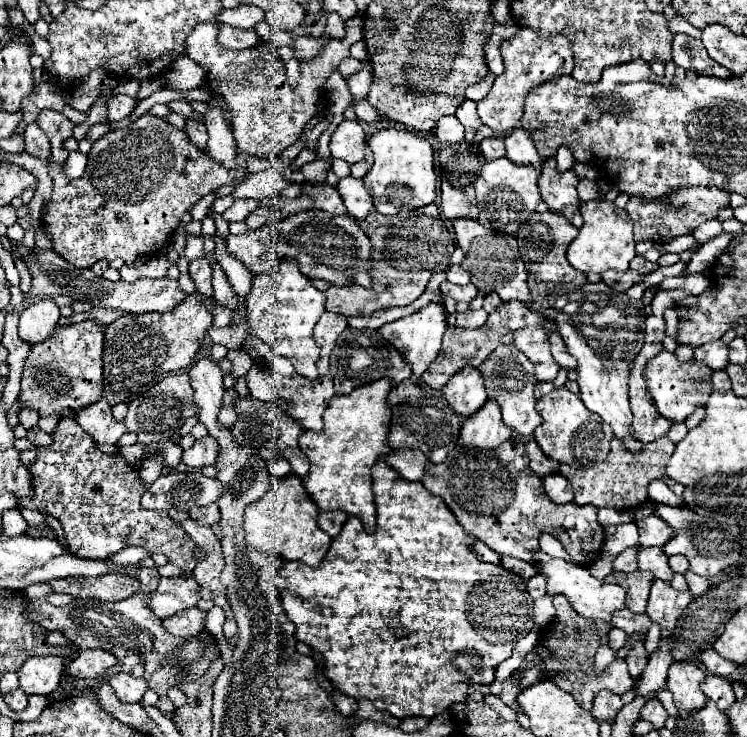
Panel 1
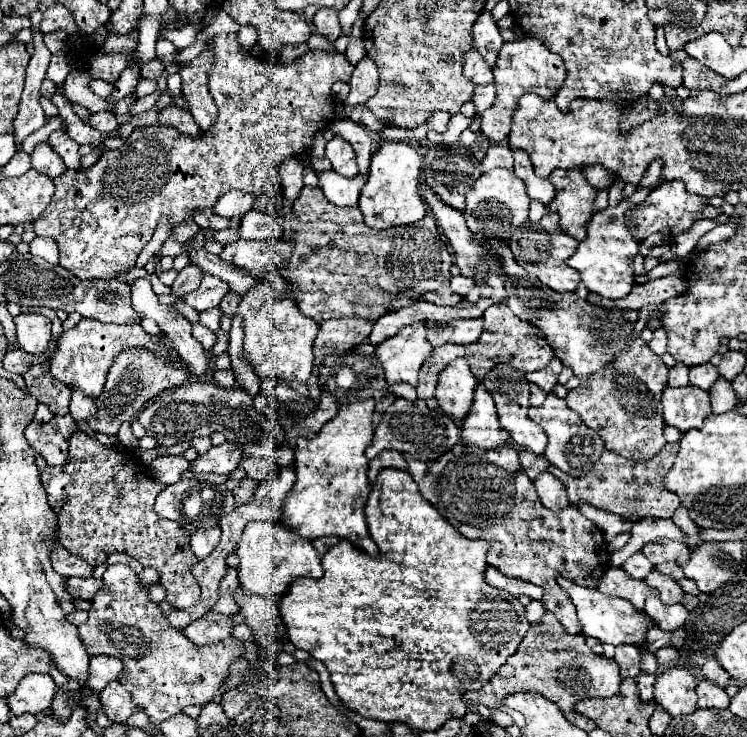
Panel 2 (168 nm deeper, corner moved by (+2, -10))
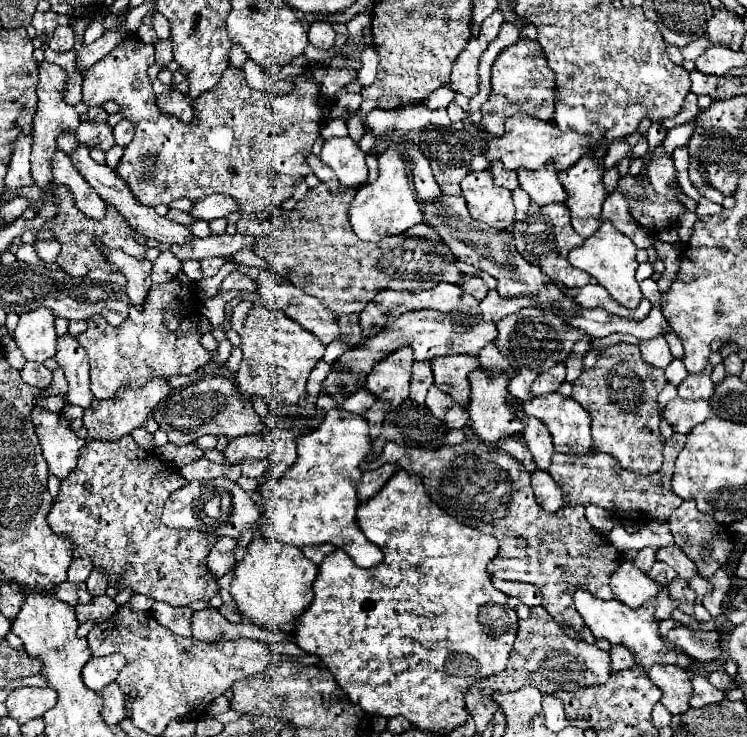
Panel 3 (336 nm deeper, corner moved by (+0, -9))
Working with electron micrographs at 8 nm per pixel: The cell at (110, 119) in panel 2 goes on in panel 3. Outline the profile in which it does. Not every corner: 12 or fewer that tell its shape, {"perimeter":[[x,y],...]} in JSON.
{"perimeter":[[83,121],[77,141],[89,149],[111,149],[113,127],[109,123]]}

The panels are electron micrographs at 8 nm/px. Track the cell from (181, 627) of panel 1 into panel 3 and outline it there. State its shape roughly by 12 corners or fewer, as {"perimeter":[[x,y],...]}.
{"perimeter":[[217,609],[195,611],[193,637],[203,643],[241,637],[267,645],[289,635],[251,623],[233,625]]}

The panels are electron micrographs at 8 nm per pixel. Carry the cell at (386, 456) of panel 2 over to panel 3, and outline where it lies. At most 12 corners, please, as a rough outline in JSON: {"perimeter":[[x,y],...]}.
{"perimeter":[[385,463],[365,471],[357,483],[359,501],[373,495],[399,467]]}

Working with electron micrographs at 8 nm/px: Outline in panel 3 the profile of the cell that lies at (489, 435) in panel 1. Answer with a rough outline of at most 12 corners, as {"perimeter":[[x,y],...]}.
{"perimeter":[[469,373],[471,431],[495,445],[523,431],[507,377]]}

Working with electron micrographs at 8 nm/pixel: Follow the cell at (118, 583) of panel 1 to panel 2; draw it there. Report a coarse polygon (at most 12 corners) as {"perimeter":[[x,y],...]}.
{"perimeter":[[69,578],[67,590],[77,600],[93,600],[103,586],[97,578]]}

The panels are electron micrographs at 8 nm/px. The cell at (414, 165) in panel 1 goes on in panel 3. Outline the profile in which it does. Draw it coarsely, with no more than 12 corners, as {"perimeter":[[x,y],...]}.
{"perimeter":[[397,149],[377,155],[379,177],[359,187],[349,221],[363,241],[423,221]]}

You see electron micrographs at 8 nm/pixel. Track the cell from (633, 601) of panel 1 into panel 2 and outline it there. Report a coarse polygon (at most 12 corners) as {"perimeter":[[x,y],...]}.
{"perimeter":[[623,568],[605,570],[599,592],[625,598],[643,610],[645,598],[657,594]]}

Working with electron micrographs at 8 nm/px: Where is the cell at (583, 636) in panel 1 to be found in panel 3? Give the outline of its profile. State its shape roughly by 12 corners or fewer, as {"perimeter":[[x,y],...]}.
{"perimeter":[[533,607],[519,621],[507,669],[489,677],[499,693],[533,685],[545,695],[581,677],[611,675],[609,653]]}

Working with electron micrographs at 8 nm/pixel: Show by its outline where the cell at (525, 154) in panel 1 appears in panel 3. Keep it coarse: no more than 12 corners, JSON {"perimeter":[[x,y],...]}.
{"perimeter":[[551,163],[519,169],[519,187],[539,207],[565,201]]}

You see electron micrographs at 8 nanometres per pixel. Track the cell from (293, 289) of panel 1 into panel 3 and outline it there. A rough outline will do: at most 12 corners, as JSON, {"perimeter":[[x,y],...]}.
{"perimeter":[[253,305],[239,335],[241,393],[299,403],[317,335]]}

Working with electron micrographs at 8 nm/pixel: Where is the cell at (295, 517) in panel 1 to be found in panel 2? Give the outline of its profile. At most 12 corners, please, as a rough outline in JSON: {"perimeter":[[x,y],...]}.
{"perimeter":[[249,522],[235,550],[245,594],[278,602],[295,578],[321,578],[311,542]]}

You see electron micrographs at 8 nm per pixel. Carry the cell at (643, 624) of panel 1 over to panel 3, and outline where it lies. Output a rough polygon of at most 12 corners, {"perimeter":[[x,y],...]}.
{"perimeter":[[677,625],[665,635],[697,661],[721,657],[717,631]]}

